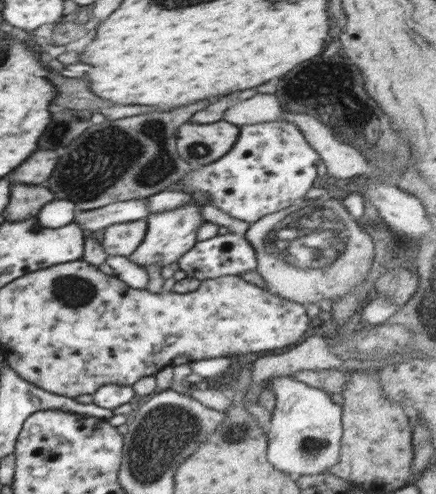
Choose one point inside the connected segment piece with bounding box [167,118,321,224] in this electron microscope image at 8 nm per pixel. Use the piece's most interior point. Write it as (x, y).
(271, 167)

